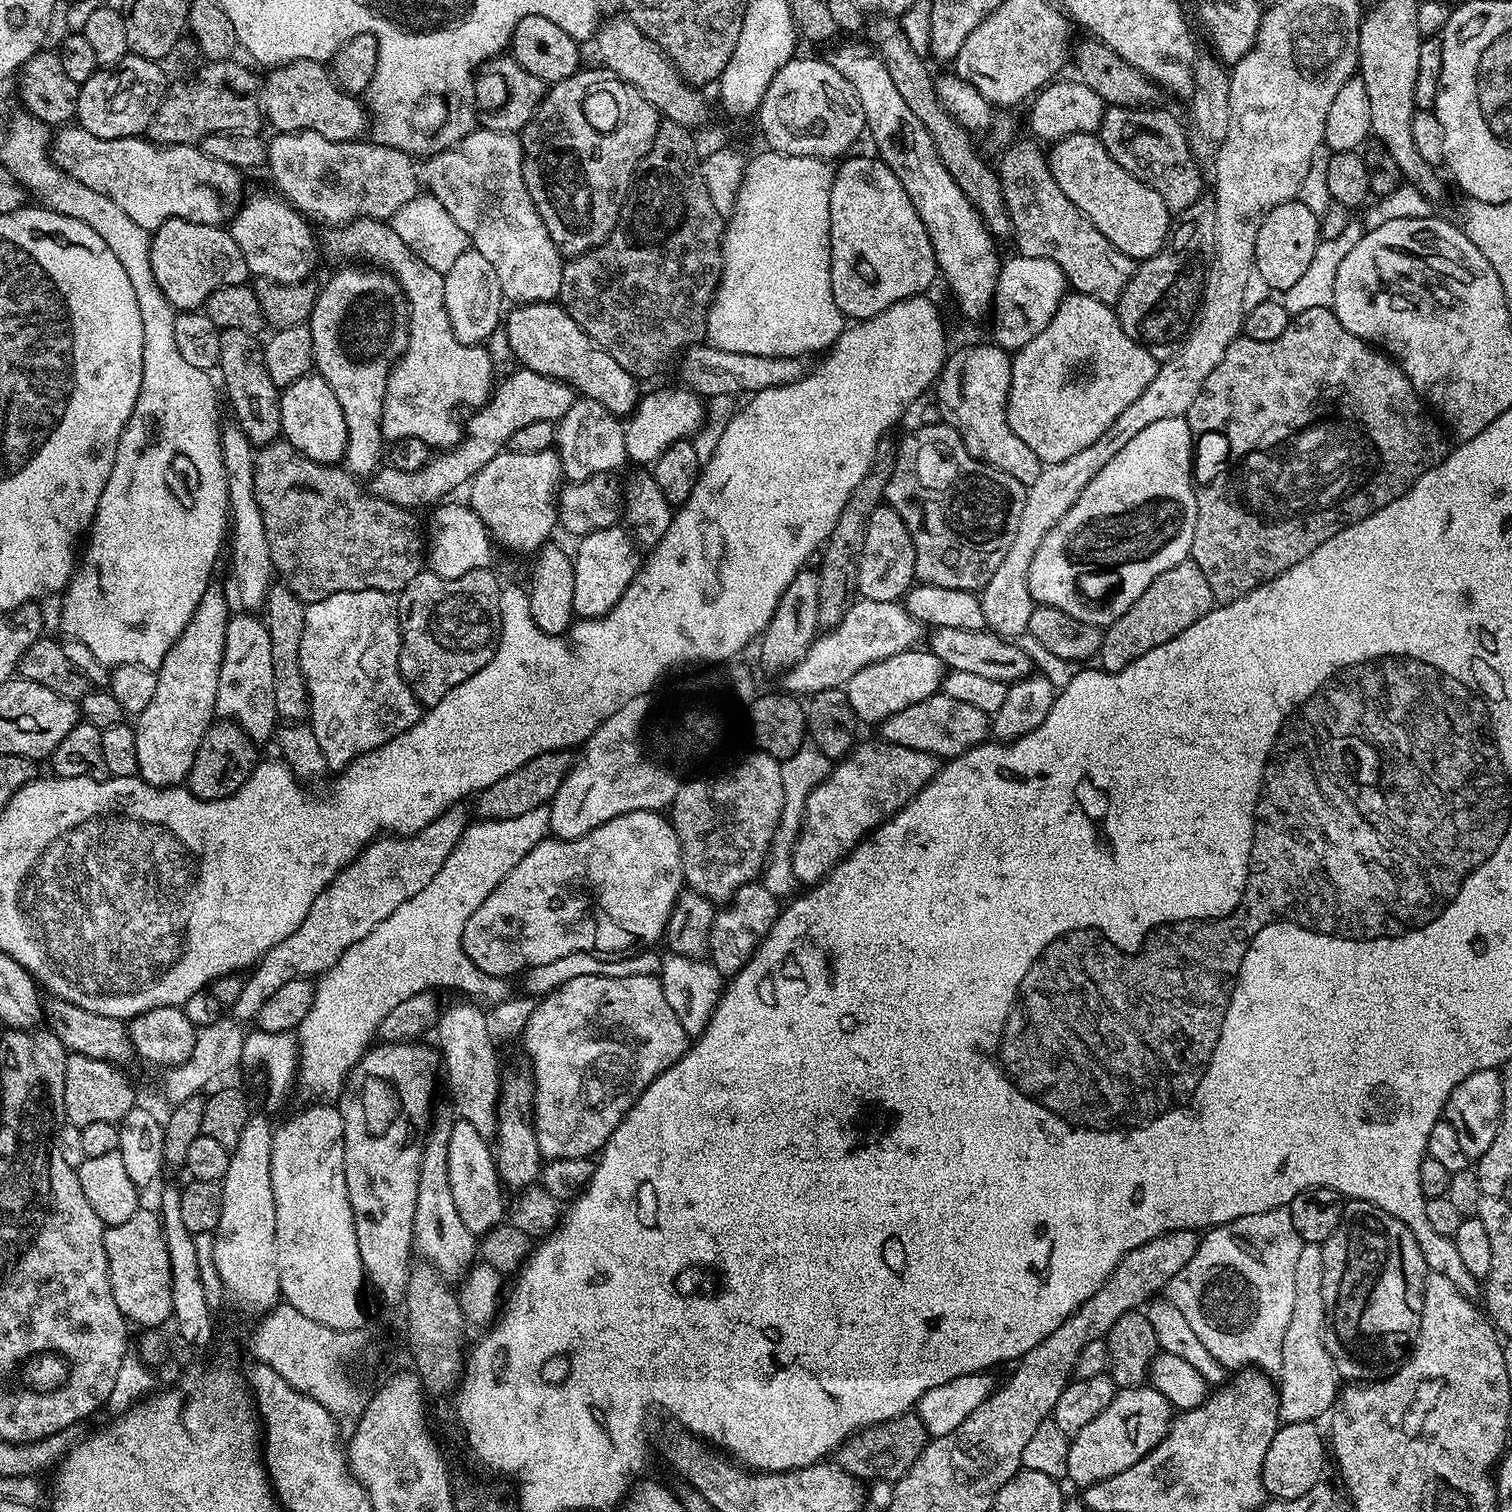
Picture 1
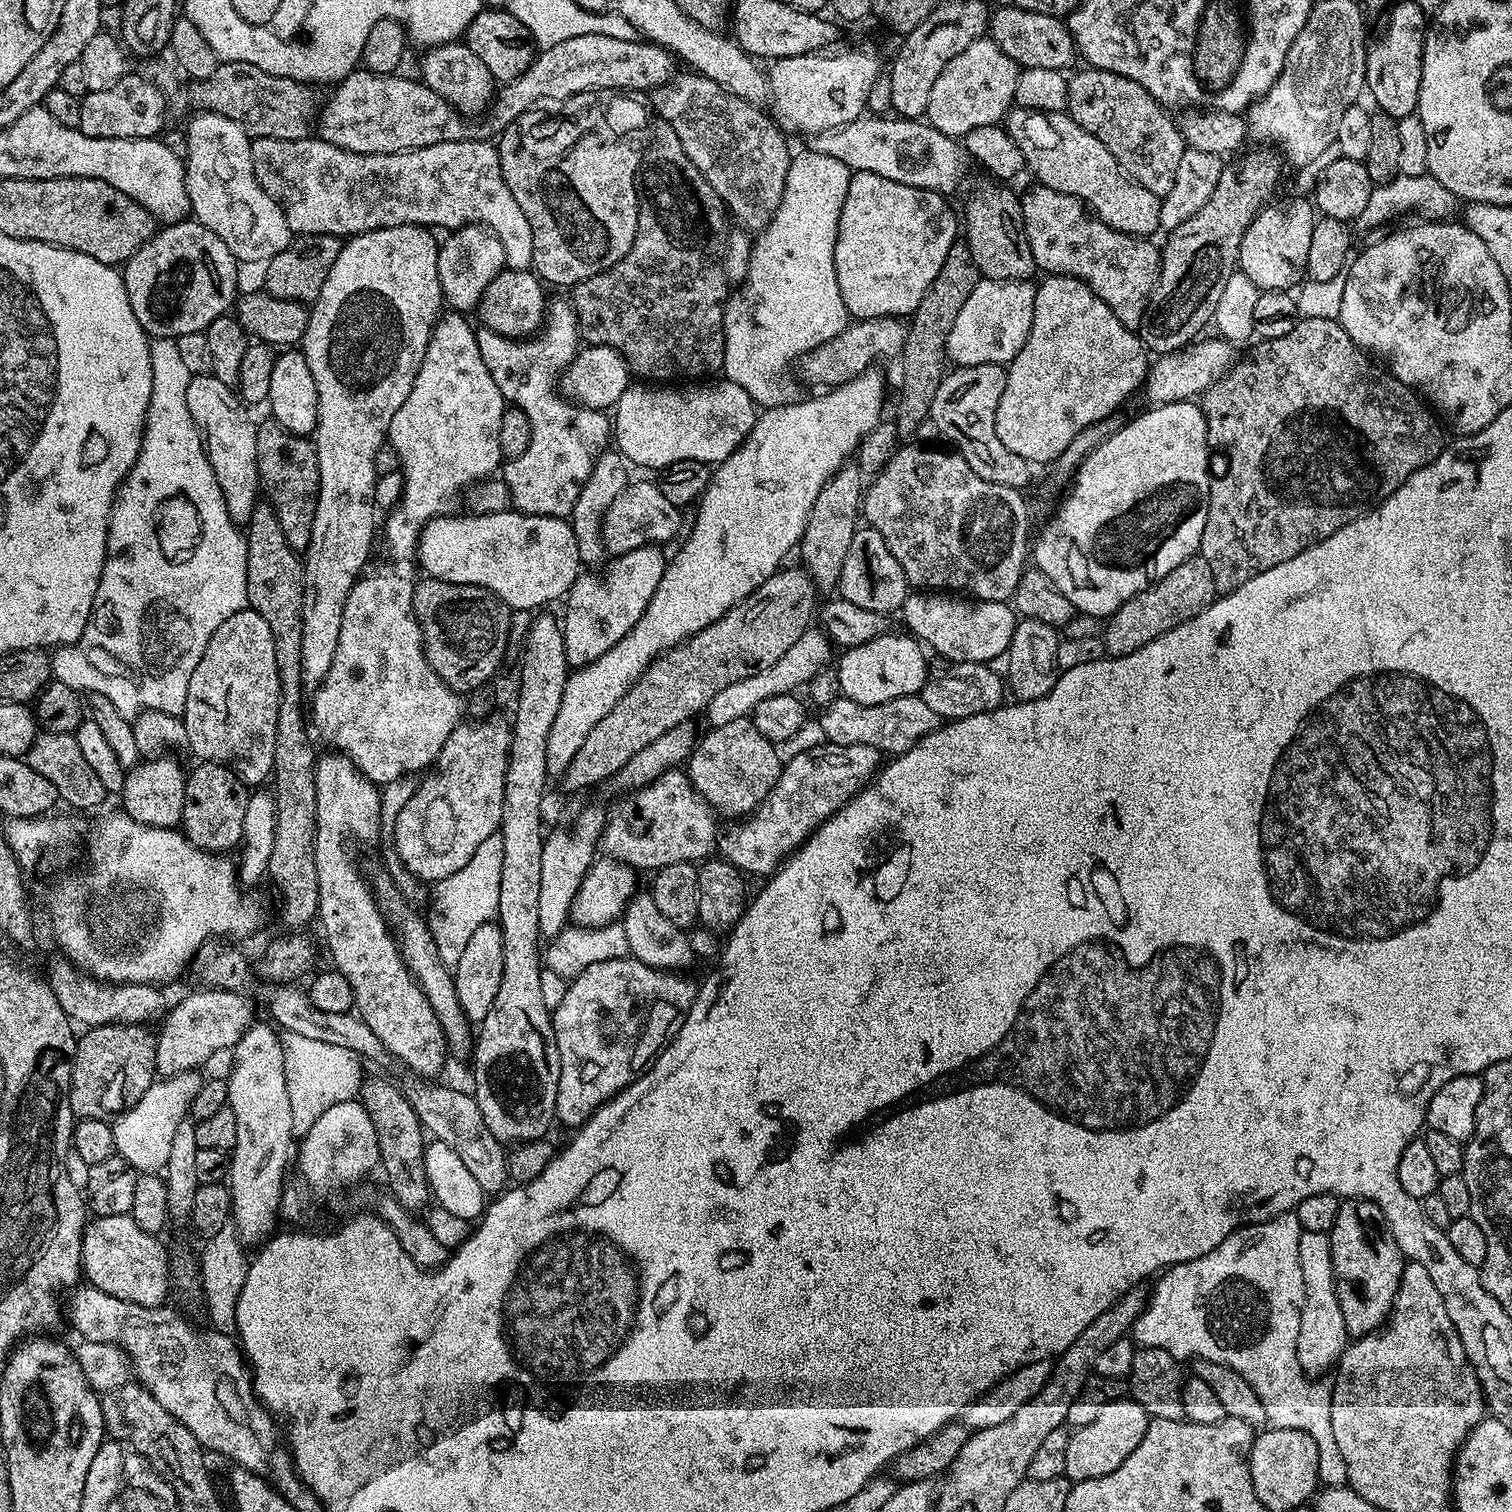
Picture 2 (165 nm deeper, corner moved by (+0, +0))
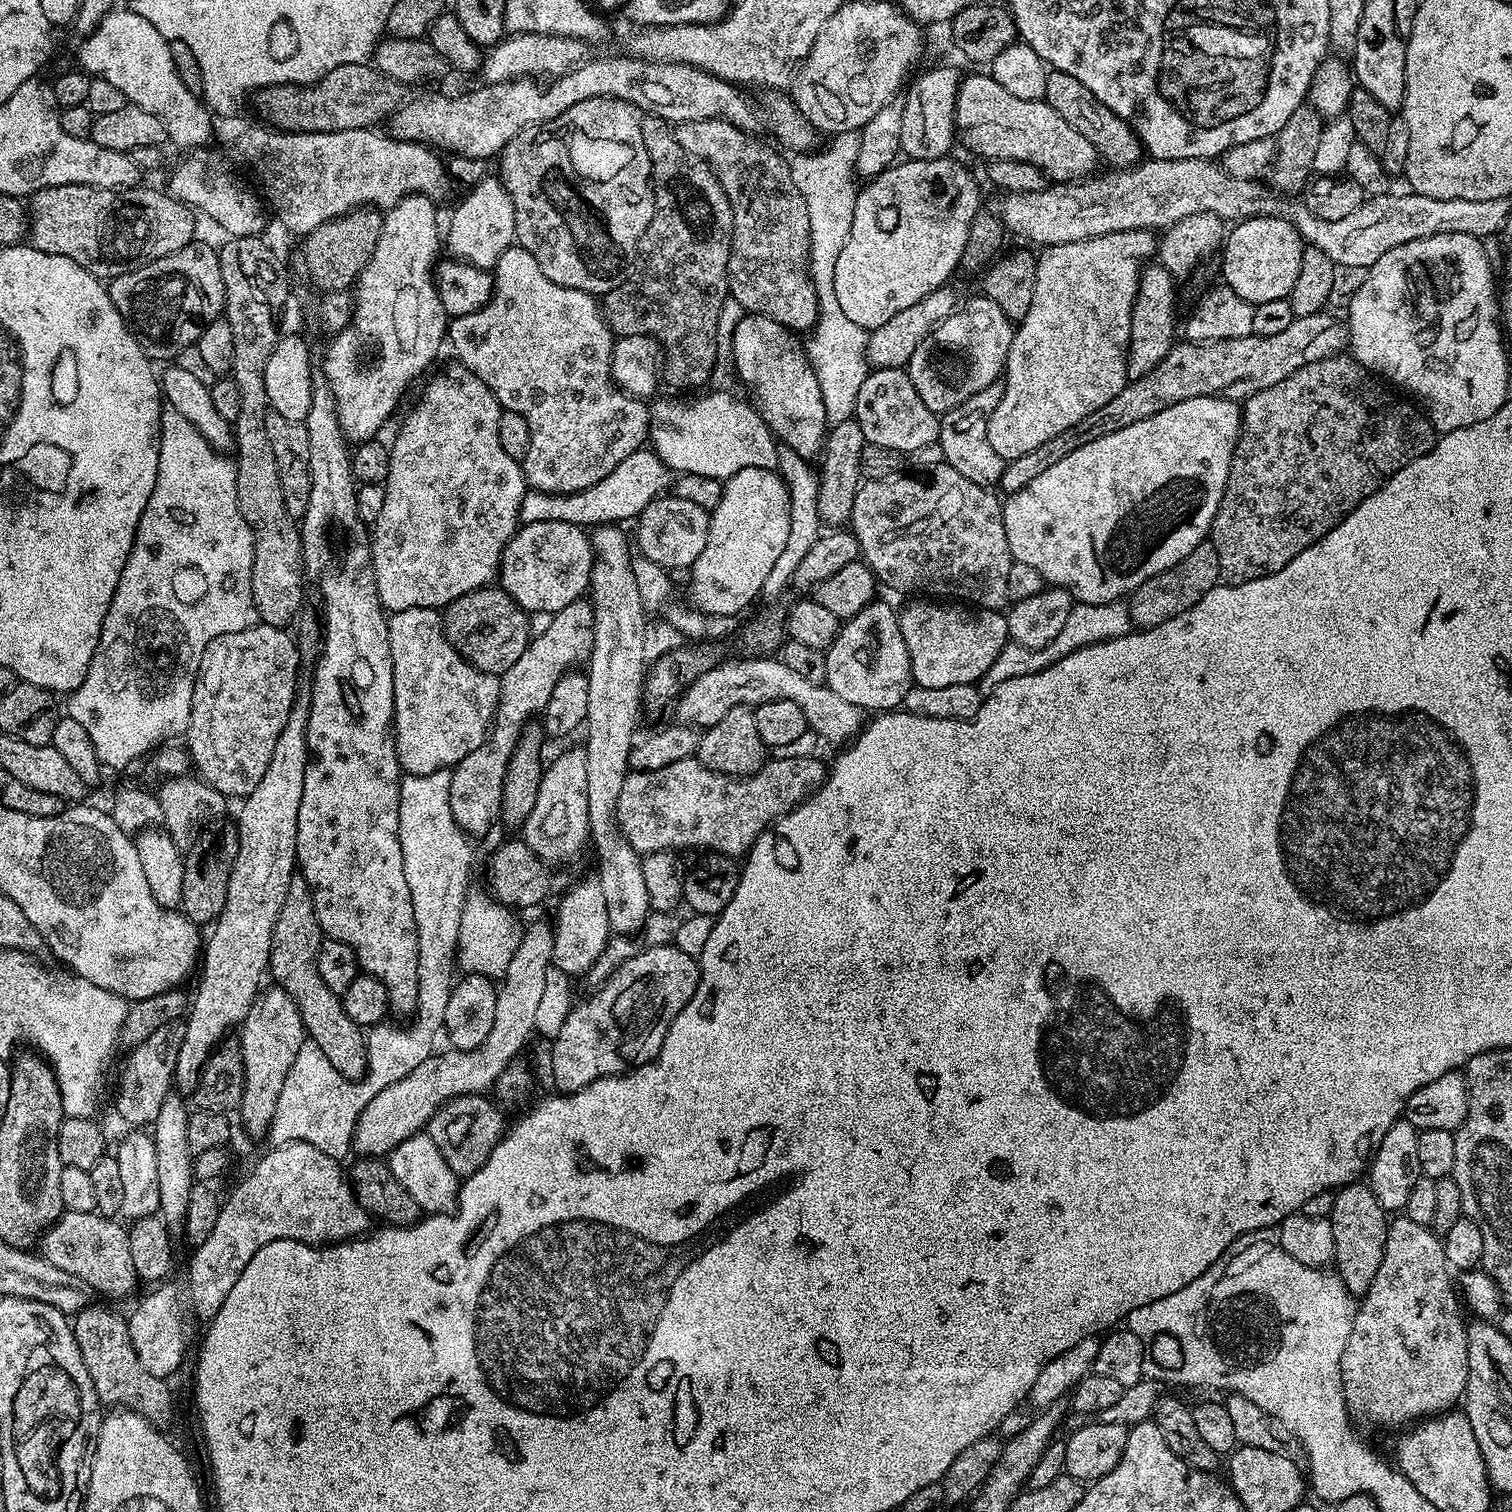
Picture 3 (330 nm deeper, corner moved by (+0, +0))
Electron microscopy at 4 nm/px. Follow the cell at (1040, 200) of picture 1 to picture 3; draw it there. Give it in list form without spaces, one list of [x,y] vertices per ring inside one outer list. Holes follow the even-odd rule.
[[[1152,262],[1141,271],[1140,289],[1134,302],[1130,320],[1130,342],[1128,343],[1128,379],[1133,381],[1150,374],[1166,354],[1177,343],[1176,284],[1174,277],[1158,262]]]

